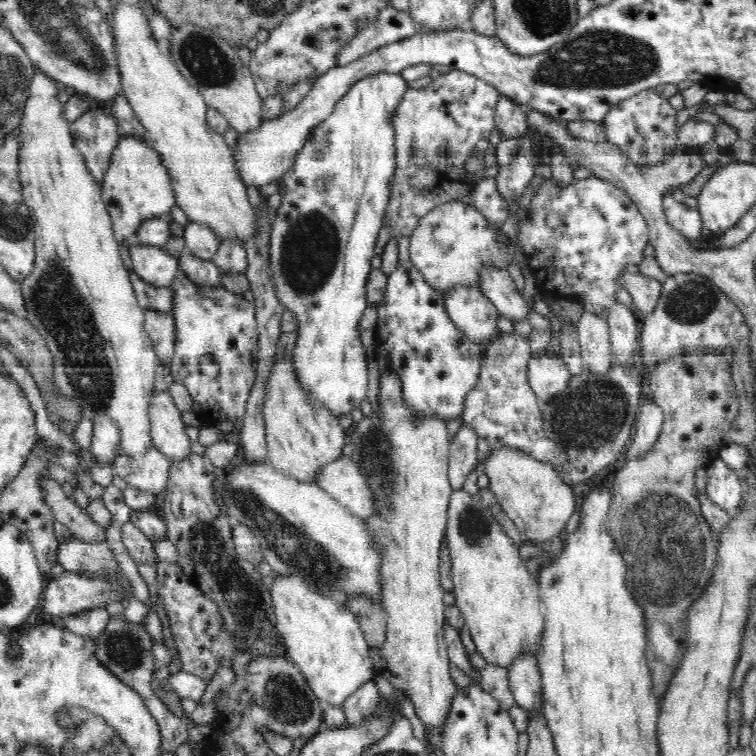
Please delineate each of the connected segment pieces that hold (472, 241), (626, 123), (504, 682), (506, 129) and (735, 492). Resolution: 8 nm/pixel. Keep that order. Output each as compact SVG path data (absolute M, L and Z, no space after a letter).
M452 201L431 210L410 235L409 260L422 273L422 276L432 287L440 292L446 292L450 287L479 286L479 272L484 267L506 269L512 263L515 246L500 232L500 226L494 226L482 216L474 206L460 201Z
M655 89L644 90L612 106L603 122L607 140L618 145L636 165L653 167L666 162L677 152L675 142L680 127L677 125L677 111Z
M487 664L480 670L480 686L484 692L493 696L503 710L516 706L516 699L509 687L508 669Z
M500 93L500 101L495 109L495 127L501 138L518 139L518 136L531 133L526 120L526 110L527 108Z
M719 456L707 469L706 494L714 504L735 514L744 498L742 484L735 470L732 470Z

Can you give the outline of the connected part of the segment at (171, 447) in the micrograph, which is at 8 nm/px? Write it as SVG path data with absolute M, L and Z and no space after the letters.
M154 391L148 406L153 445L173 461L186 458L191 453L192 442L186 435L181 413L172 396L168 391Z

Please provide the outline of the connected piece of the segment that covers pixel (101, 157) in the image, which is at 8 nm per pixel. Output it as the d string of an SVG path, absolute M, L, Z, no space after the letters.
M88 110L70 122L72 139L91 175L101 184L112 162L112 153L122 136L111 113Z

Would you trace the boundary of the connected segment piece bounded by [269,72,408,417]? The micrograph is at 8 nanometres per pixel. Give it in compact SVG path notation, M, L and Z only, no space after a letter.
M378 72L378 74L372 74L372 76L362 78L362 80L356 82L356 85L352 86L352 89L347 94L344 94L343 98L340 98L330 116L320 122L308 135L304 146L297 152L293 165L283 174L280 180L285 187L285 192L281 195L279 208L273 214L269 244L270 266L273 272L275 291L284 308L296 315L299 324L295 343L295 363L296 372L301 378L301 384L303 384L305 391L308 391L308 394L315 396L316 401L320 401L327 410L330 410L337 417L350 414L352 410L360 409L362 401L367 398L369 384L368 356L364 348L362 348L362 341L360 341L358 320L362 318L364 308L366 308L366 282L368 282L370 270L373 269L370 261L374 258L378 232L384 226L384 218L387 216L388 204L390 204L391 198L391 183L396 171L395 126L392 125L391 119L407 91L408 83L402 78L402 75L392 74L391 72Z

